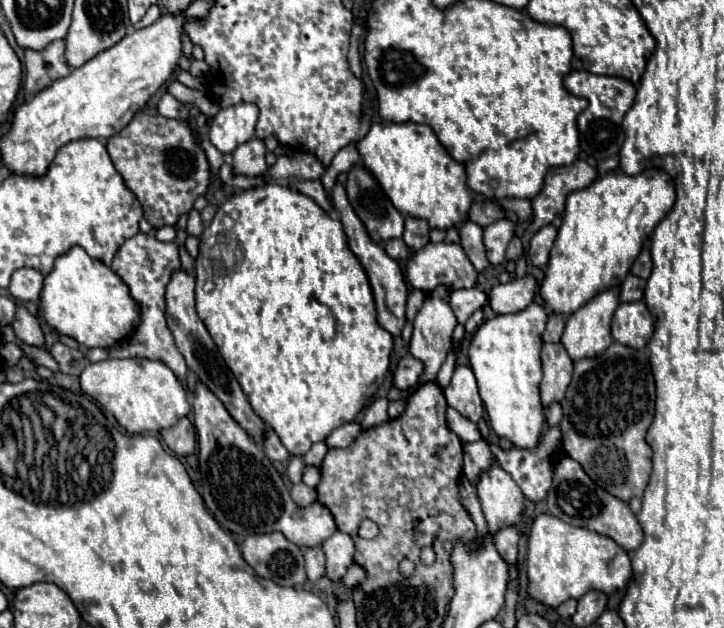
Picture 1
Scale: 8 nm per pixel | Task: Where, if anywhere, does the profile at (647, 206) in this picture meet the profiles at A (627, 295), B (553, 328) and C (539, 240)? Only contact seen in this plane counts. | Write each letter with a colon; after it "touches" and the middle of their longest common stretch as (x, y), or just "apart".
A: touches (623, 281)
B: touches (557, 313)
C: touches (551, 249)

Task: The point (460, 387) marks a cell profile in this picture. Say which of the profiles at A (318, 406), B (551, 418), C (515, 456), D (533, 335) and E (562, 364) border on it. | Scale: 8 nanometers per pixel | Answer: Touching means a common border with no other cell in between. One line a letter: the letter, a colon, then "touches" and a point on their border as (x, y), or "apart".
A: apart
B: apart
C: apart
D: touches (478, 389)
E: apart

